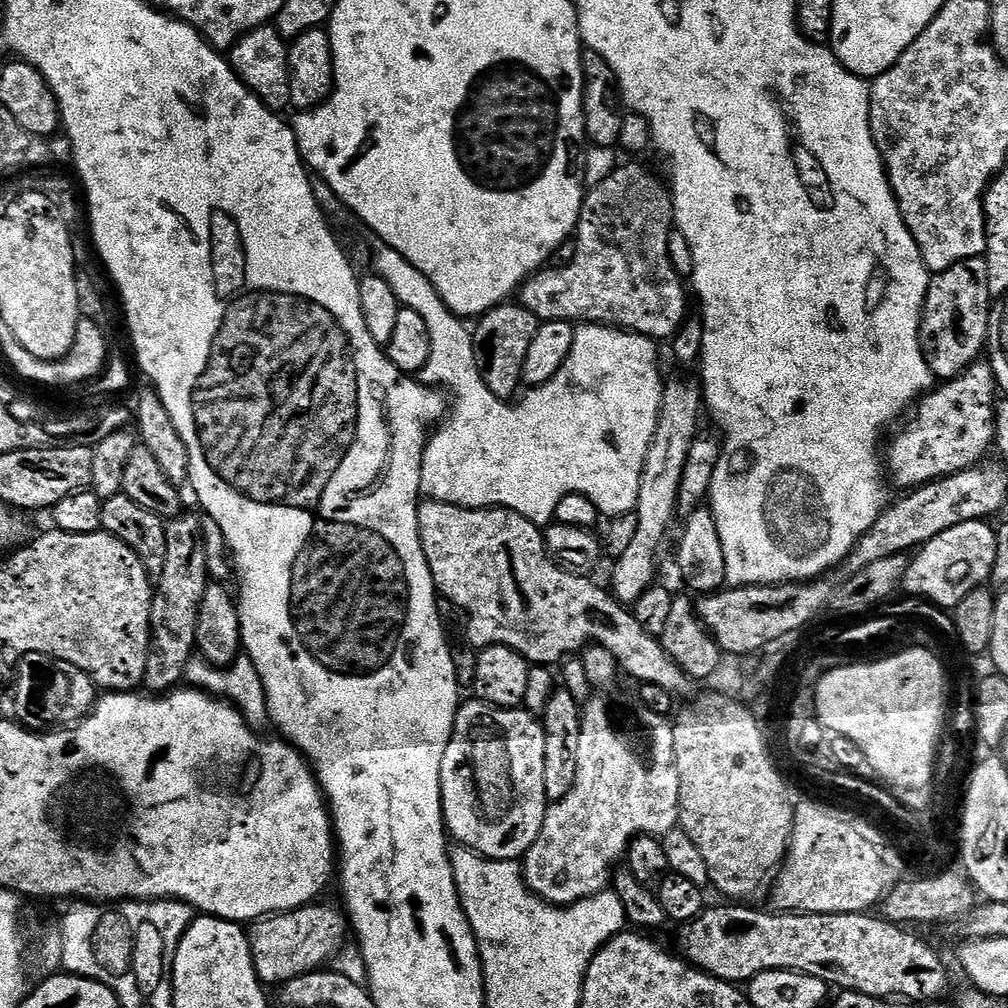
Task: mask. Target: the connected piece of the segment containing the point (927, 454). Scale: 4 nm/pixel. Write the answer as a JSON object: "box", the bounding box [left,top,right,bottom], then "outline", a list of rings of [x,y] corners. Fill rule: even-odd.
{"box":[886,362,997,490],"outline":[[[987,362],[974,363],[961,376],[945,380],[925,392],[907,417],[904,436],[887,441],[886,472],[890,480],[892,476],[891,483],[903,490],[911,490],[977,467],[996,439],[997,407],[996,376]]]}

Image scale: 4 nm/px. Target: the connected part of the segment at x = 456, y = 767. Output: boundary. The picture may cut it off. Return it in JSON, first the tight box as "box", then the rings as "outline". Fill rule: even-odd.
{"box":[442,698,548,861],"outline":[[[479,698],[461,703],[456,711],[450,746],[442,758],[444,827],[457,845],[471,848],[490,860],[519,861],[538,838],[548,813],[546,794],[546,738],[544,725],[533,713],[519,708],[495,708]]]}

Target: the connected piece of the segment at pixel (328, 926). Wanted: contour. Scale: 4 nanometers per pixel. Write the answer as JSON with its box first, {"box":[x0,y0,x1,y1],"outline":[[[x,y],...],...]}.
{"box":[247,902,350,986],"outline":[[[313,902],[305,908],[295,908],[290,912],[278,912],[275,916],[265,916],[255,921],[247,929],[250,950],[254,958],[256,973],[265,985],[279,986],[290,982],[307,972],[323,969],[324,964],[333,959],[345,947],[350,936],[350,924],[339,907],[327,908],[321,902]]]}

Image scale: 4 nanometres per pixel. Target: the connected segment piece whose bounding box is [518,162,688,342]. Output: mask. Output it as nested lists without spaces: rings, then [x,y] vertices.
[[[640,162],[628,163],[632,164],[621,163],[602,182],[585,191],[584,210],[574,233],[578,246],[574,262],[565,268],[548,266],[529,276],[520,285],[518,303],[541,322],[576,320],[580,324],[610,324],[657,342],[668,342],[684,324],[688,312],[688,300],[684,297],[685,281],[674,270],[668,249],[674,231],[672,194],[669,185],[654,173],[647,172]]]

